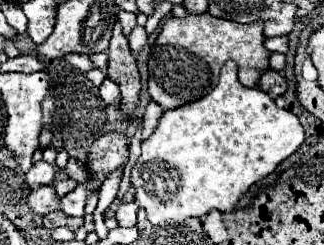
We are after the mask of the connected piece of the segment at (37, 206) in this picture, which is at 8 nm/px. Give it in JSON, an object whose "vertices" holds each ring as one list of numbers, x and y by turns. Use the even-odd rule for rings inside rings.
{"vertices":[[51,185,49,187,35,187,27,195,27,205,33,213,47,215,47,213,59,209,59,197]]}

